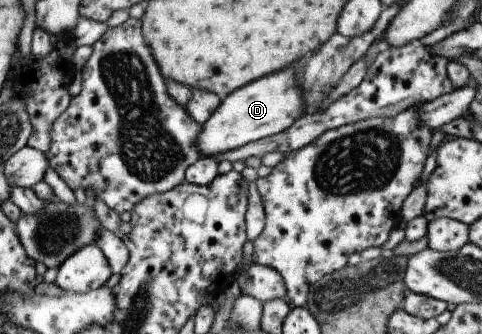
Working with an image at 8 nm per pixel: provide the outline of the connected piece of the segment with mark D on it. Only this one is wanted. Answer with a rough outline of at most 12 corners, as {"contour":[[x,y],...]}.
{"contour":[[286,67],[228,93],[196,149],[220,153],[276,135],[303,115]]}

